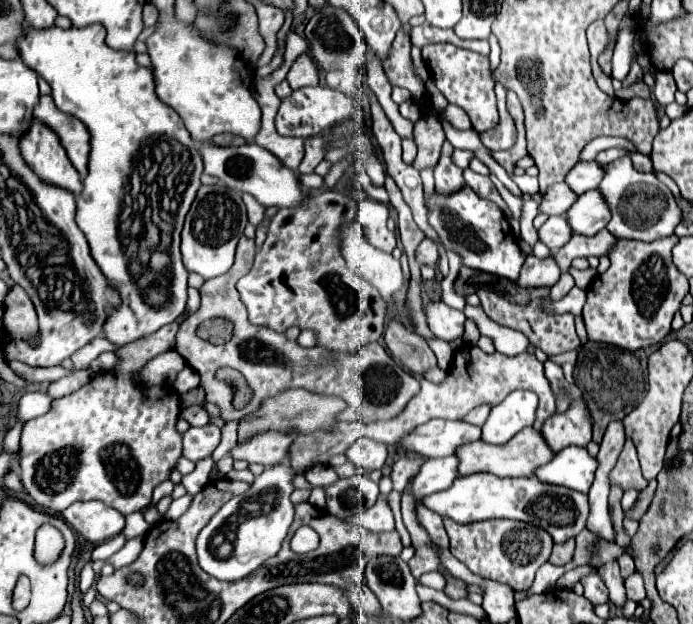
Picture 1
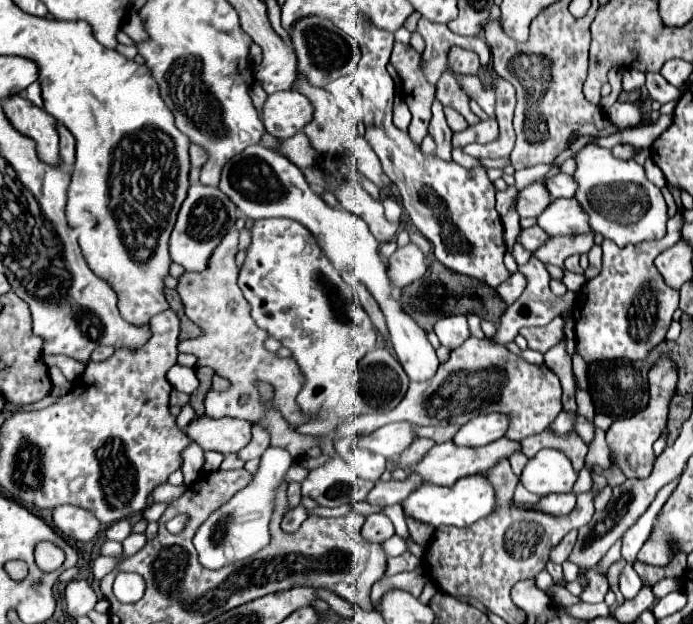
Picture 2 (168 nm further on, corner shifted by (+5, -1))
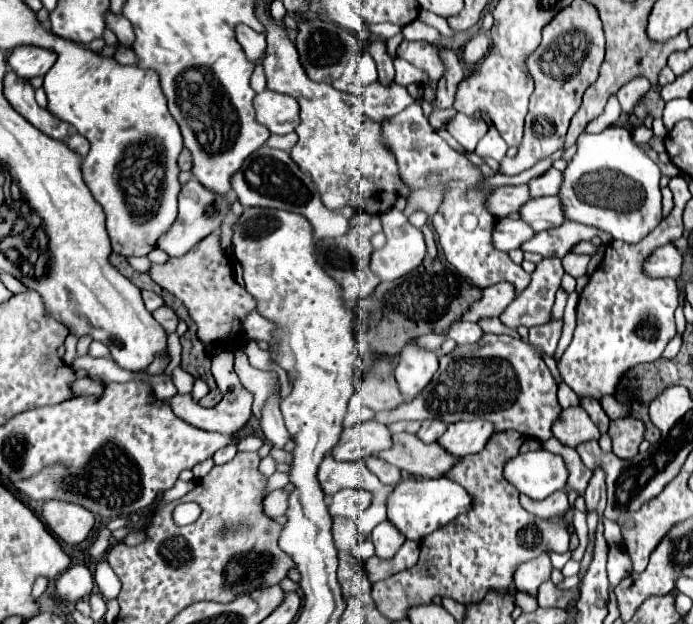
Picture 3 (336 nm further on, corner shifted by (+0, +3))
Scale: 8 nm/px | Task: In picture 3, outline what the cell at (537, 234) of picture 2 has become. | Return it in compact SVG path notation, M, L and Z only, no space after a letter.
M506 217L498 221L498 227L494 231L494 243L496 247L504 247L504 251L510 251L510 249L520 249L522 243L526 243L534 235L536 233L532 227L528 227L528 223Z

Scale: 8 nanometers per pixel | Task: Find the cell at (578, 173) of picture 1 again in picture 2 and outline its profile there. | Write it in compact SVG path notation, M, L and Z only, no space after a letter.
M557 173L555 177L547 179L545 187L551 197L573 197L573 193L577 189L575 179L571 175L563 175L563 173Z

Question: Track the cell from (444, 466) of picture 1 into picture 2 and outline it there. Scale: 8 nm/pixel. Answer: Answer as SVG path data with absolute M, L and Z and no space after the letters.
M411 473L409 479L405 481L377 481L375 487L369 491L365 503L369 505L377 505L377 507L385 507L385 505L393 505L393 503L401 503L415 487L419 487L423 481L419 479L419 475Z

